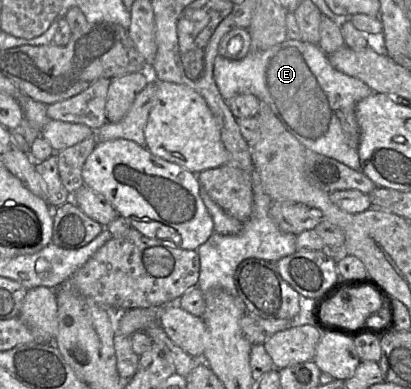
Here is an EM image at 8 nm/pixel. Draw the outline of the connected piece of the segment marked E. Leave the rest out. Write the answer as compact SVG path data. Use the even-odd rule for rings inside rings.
M288 38L267 50L251 51L241 60L230 60L218 54L214 61L214 79L225 101L238 94L255 95L269 105L285 128L308 150L336 159L354 170L361 170L356 105L374 91L360 79L334 68L328 55L318 45Z

